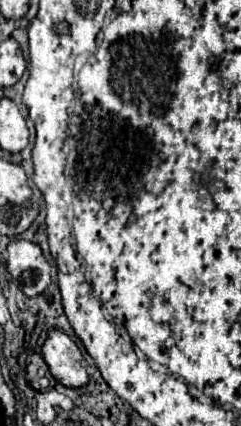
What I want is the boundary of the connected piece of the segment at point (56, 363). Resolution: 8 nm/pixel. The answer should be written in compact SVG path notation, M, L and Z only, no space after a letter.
M52 330L42 348L50 374L68 388L88 384L88 364L78 346L62 330Z

